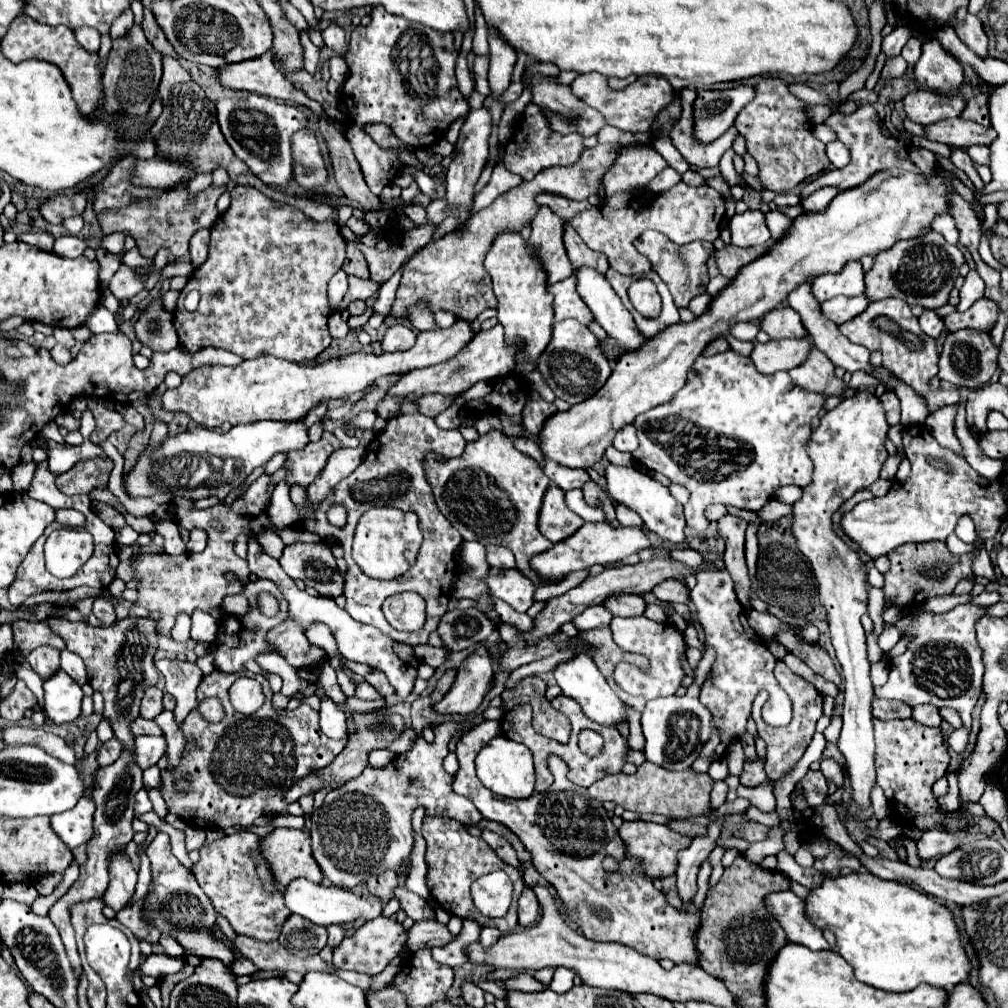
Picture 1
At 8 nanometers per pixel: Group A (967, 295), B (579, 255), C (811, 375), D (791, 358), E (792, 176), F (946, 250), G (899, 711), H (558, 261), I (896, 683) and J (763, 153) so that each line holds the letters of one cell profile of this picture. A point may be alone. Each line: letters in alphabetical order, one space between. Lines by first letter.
A
B
C
D
E J
F
G
H
I

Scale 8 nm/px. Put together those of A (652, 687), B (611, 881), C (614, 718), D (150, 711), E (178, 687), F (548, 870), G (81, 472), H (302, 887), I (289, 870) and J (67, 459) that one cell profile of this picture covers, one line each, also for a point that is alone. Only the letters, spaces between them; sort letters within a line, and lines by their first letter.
A
B F
C
D
E
G
H
I
J

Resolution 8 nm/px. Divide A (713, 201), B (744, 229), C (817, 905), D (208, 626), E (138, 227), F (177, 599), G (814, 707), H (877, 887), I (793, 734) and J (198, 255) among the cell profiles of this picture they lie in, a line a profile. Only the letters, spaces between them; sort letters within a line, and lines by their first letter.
A
B
C H
D
E
F
G I
J

